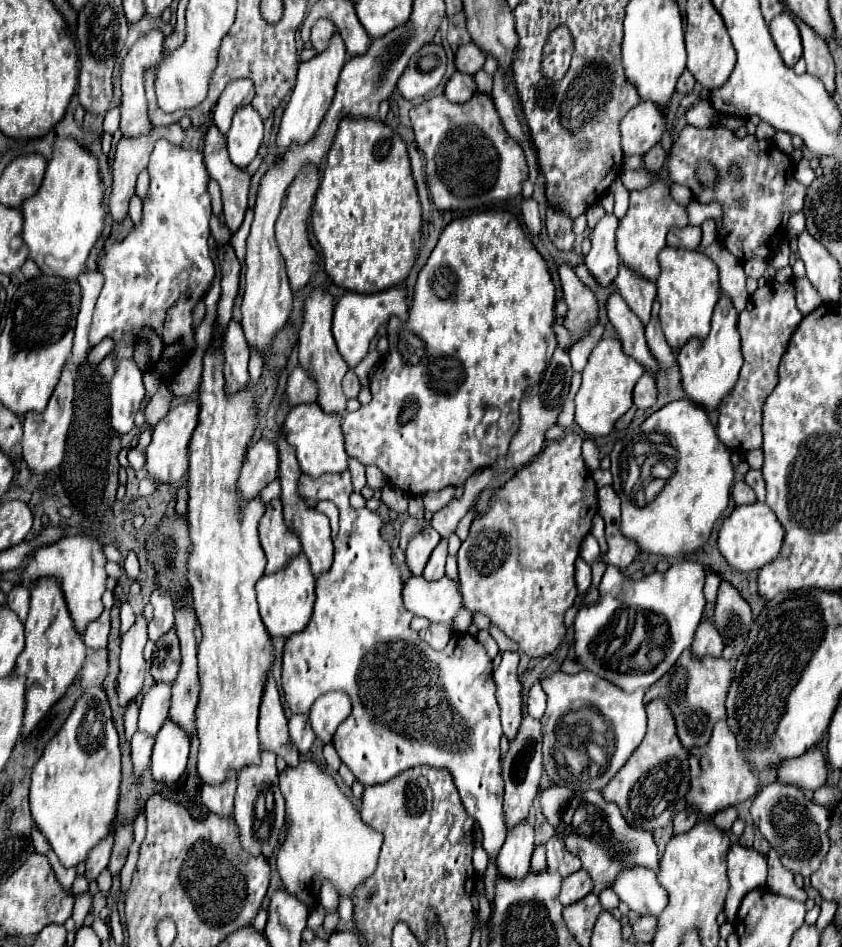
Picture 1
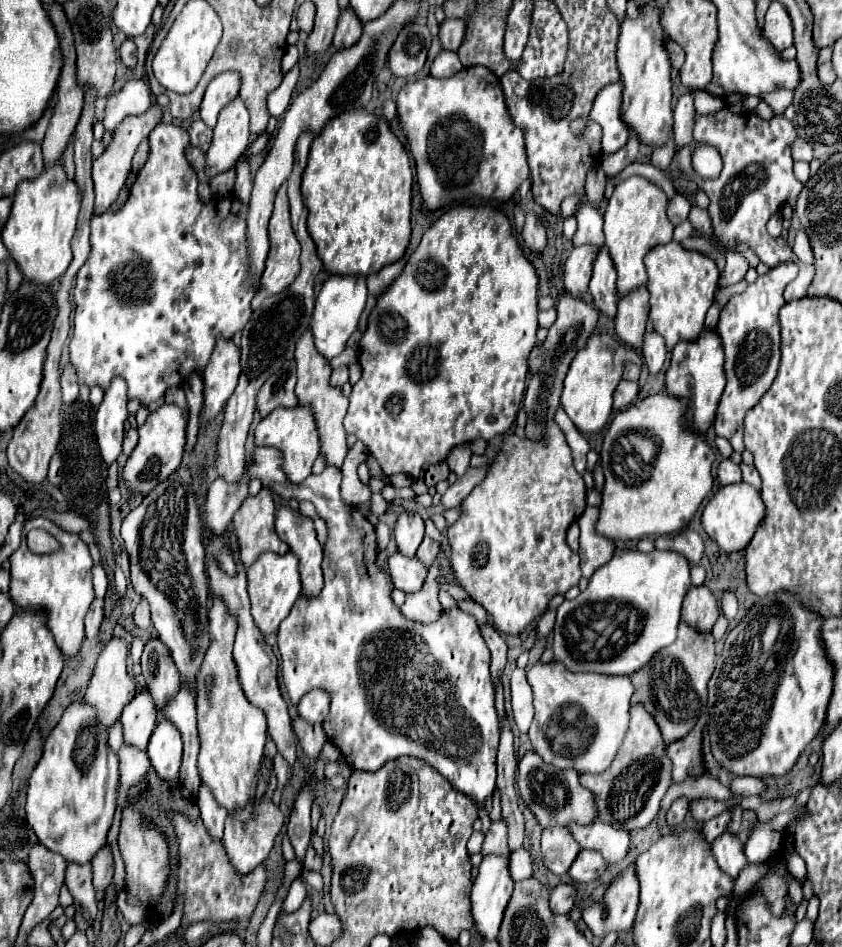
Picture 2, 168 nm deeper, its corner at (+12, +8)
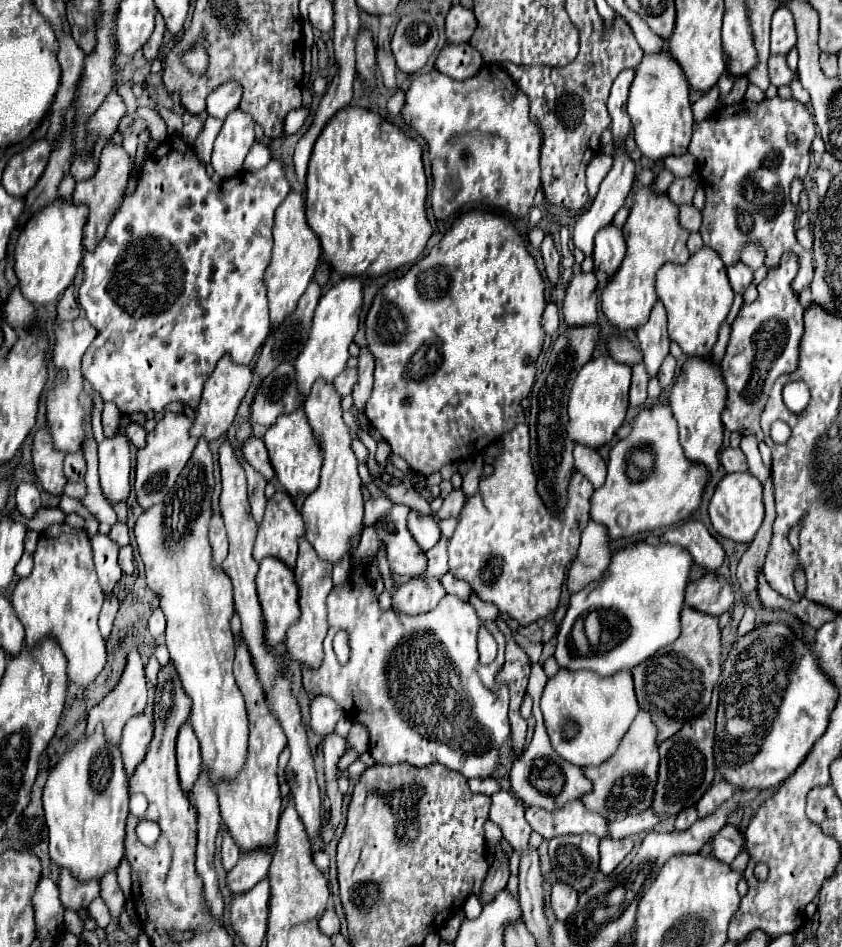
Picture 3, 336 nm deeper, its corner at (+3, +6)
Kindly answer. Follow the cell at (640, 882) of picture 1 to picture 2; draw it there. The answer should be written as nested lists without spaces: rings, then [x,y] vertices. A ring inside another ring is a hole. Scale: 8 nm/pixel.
[[[597,820],[593,826],[577,826],[571,822],[567,826],[581,848],[595,850],[603,854],[607,866],[623,866],[631,850],[631,836],[627,830],[617,830],[611,824]]]

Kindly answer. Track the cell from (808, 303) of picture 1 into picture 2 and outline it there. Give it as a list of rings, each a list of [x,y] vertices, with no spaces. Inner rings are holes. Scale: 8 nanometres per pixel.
[[[727,108],[715,114],[695,114],[693,140],[715,146],[723,158],[723,170],[717,180],[701,180],[691,170],[691,146],[681,146],[673,162],[679,166],[681,176],[695,182],[699,190],[709,196],[709,216],[713,222],[715,236],[721,240],[725,250],[737,250],[737,246],[747,244],[757,258],[769,268],[779,266],[779,262],[795,262],[799,266],[797,278],[786,286],[784,298],[786,302],[799,300],[807,296],[807,288],[813,282],[815,268],[799,262],[793,250],[787,246],[783,238],[771,238],[765,230],[765,224],[773,214],[777,214],[785,202],[795,204],[803,184],[793,176],[793,158],[791,144],[797,138],[797,128],[787,118],[771,118],[761,120],[755,112],[745,112],[741,116],[731,114]]]

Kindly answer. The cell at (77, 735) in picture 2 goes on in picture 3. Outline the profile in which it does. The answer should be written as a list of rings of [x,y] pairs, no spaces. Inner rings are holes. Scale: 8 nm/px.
[[[102,728],[88,738],[80,738],[70,750],[62,756],[56,768],[50,772],[46,788],[44,788],[44,812],[46,824],[50,832],[50,858],[68,868],[78,880],[100,880],[106,872],[118,868],[120,860],[124,858],[124,824],[128,816],[128,778],[124,772],[120,748],[108,744]]]

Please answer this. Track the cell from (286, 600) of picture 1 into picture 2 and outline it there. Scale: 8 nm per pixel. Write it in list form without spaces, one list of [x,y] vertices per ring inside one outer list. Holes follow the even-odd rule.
[[[263,554],[249,570],[249,598],[251,598],[251,616],[255,626],[263,634],[273,634],[279,630],[279,624],[287,618],[295,600],[301,596],[301,578],[299,578],[299,560],[295,554]]]

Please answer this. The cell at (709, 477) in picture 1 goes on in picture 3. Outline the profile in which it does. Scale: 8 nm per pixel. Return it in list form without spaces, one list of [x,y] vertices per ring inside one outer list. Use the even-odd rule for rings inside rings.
[[[656,404],[638,412],[632,432],[610,450],[606,482],[594,490],[590,518],[602,524],[610,538],[632,536],[656,528],[668,528],[688,518],[702,502],[702,492],[708,482],[708,470],[696,462],[686,460],[678,442],[678,426],[670,406]],[[648,444],[654,450],[654,466],[650,474],[636,474],[628,470],[630,454]]]

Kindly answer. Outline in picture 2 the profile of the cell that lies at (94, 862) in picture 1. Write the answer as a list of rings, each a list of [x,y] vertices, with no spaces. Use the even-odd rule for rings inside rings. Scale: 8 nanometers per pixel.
[[[69,864],[65,872],[65,884],[77,904],[81,904],[91,916],[97,914],[95,890],[91,884],[91,864]]]

